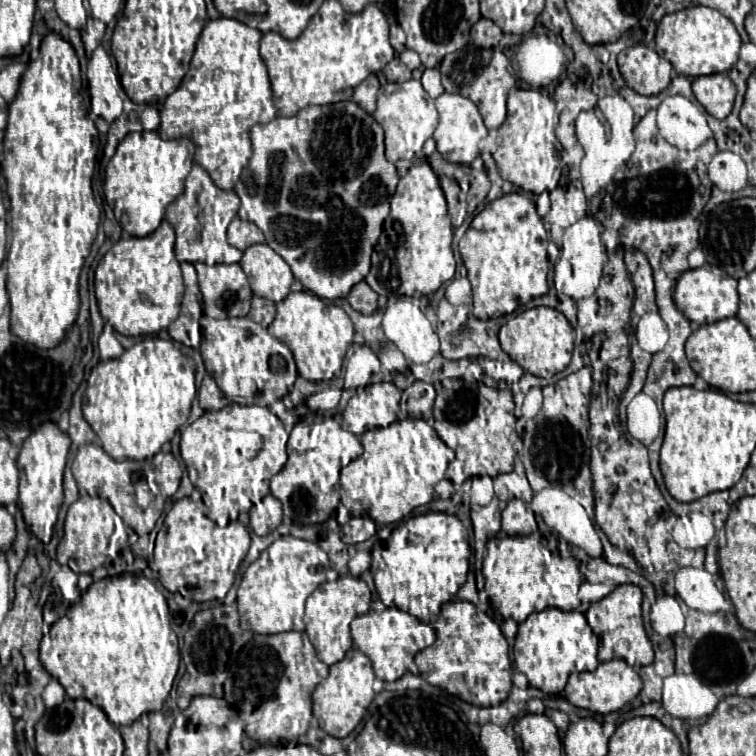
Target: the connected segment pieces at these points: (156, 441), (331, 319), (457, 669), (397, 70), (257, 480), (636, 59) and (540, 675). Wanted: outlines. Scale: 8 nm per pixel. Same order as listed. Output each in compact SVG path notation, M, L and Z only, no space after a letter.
M145 336L132 348L124 350L122 356L106 362L104 372L106 374L98 374L92 368L86 380L86 392L82 396L86 422L114 460L152 458L188 420L190 404L196 398L194 370L174 341Z
M304 290L290 292L280 304L276 304L276 308L278 312L274 322L268 326L268 332L292 350L298 374L310 382L330 380L338 376L346 350L354 338L354 324L350 316L332 302Z
M448 602L442 606L434 630L436 642L416 654L422 678L474 706L498 706L512 688L512 664L500 626L470 602Z
M394 58L386 68L384 68L384 76L388 82L406 82L412 78L412 72L400 62L400 58Z
M230 404L222 410L208 410L184 428L180 440L182 460L190 482L202 496L208 496L210 520L226 526L236 518L238 510L250 510L256 500L270 492L270 478L278 474L288 460L286 442L288 432L278 416L268 407L258 405Z
M635 44L620 52L618 66L626 84L638 94L654 96L670 86L670 62L645 44Z
M546 608L542 612L530 614L518 624L516 644L514 644L514 664L516 670L526 674L530 686L546 692L560 694L574 672L596 670L598 666L598 638L586 622L586 616L578 610L564 612L558 608Z

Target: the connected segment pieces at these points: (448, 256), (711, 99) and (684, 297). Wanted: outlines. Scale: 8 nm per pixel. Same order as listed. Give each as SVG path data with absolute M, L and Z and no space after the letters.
M428 162L414 164L408 174L400 178L390 204L392 212L384 222L384 236L380 238L376 254L372 256L372 268L366 282L382 296L402 294L420 298L432 294L455 275L456 260L452 251L454 228L448 215L447 202Z
M710 74L700 76L692 82L692 90L696 100L706 108L714 118L726 118L734 106L736 86L728 78L728 74Z
M704 264L696 270L686 270L676 284L674 290L674 302L678 306L678 310L696 324L712 324L724 318L732 318L738 312L738 290L736 290L738 282L728 276L722 268L712 266L712 264Z

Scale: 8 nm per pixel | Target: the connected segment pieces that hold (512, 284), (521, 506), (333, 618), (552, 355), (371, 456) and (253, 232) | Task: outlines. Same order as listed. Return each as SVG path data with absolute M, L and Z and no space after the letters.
M512 192L486 204L472 220L459 242L462 262L472 284L472 314L480 320L512 314L518 306L548 292L548 232L536 212L536 204L525 193Z
M520 500L508 502L508 506L502 512L502 532L508 536L524 536L532 534L536 530L536 520L528 504Z
M342 576L336 582L324 582L320 584L306 600L306 634L310 642L316 648L318 658L332 666L344 658L344 654L352 646L352 636L350 636L350 622L366 614L370 608L370 588L362 578L352 578L352 576Z
M536 306L510 318L500 328L500 346L514 362L522 366L524 372L530 372L540 378L552 378L570 364L574 348L574 330L562 312L546 306Z
M398 420L390 424L388 428L368 430L360 436L364 454L356 460L352 460L344 470L340 472L340 501L350 510L352 516L370 514L376 524L394 524L406 518L414 508L428 504L434 498L434 486L444 478L448 462L455 459L452 452L434 432L430 424L424 420Z
M236 216L228 226L228 242L238 250L246 250L252 244L264 242L264 234L254 222L244 222Z

